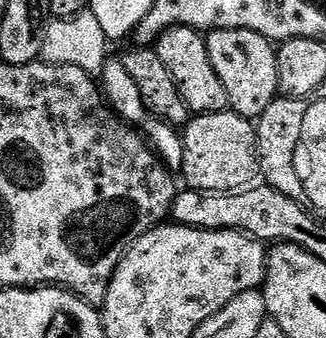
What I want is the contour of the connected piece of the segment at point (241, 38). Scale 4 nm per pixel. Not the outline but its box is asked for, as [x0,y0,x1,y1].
[205,30,279,120]

